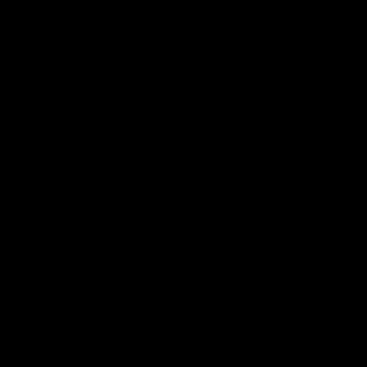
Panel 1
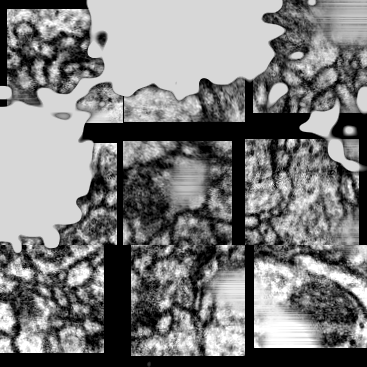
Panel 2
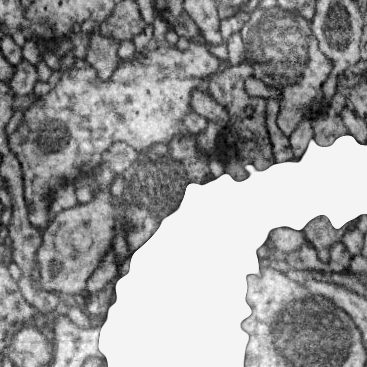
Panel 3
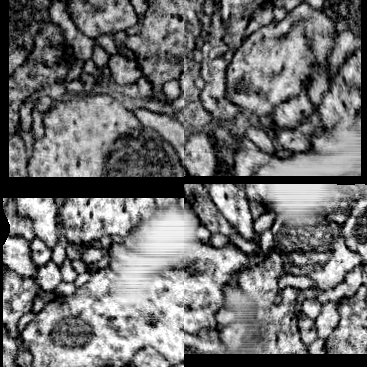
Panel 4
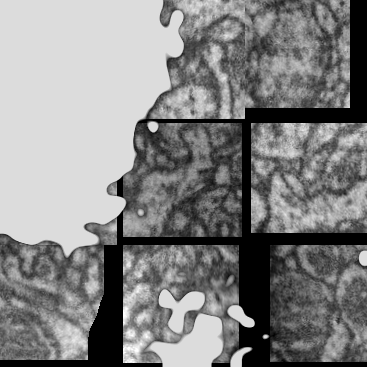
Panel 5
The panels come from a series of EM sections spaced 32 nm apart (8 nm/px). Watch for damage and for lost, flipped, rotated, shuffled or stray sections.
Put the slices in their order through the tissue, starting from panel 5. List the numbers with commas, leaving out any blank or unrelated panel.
5, 3, 4, 2

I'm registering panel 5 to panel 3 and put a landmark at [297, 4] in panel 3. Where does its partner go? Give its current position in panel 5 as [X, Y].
[319, 271]

